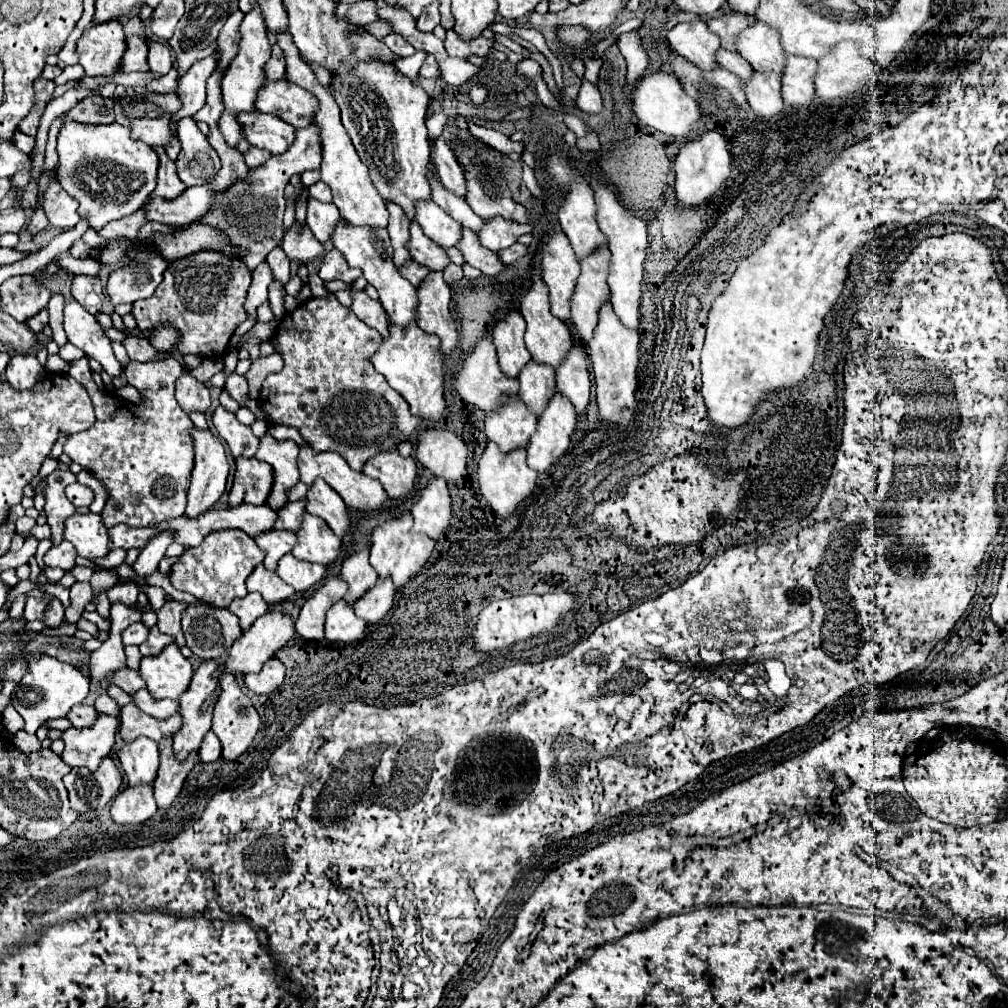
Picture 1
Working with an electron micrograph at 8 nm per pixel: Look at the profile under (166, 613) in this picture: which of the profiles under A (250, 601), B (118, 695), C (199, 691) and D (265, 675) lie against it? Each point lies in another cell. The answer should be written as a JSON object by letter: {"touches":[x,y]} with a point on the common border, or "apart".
{"A":"apart","B":"apart","C":"apart","D":"apart"}

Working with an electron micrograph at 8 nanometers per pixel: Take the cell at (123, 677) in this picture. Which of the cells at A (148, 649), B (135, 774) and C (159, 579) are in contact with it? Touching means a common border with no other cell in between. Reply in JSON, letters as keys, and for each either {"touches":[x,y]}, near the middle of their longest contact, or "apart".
{"A":"apart","B":"apart","C":"apart"}

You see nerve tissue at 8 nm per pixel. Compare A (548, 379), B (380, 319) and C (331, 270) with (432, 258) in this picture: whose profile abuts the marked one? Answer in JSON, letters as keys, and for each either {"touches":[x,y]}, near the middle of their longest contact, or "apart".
{"A":"apart","B":"apart","C":"apart"}

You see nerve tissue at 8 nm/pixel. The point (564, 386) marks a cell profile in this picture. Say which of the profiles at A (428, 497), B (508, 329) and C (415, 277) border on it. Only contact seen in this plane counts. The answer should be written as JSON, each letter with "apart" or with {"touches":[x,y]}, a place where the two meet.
{"A":"apart","B":"apart","C":"apart"}

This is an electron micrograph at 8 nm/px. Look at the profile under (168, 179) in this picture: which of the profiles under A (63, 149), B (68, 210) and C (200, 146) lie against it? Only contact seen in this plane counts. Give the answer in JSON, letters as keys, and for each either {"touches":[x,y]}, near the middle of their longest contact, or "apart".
{"A":{"touches":[156,172]},"B":"apart","C":{"touches":[178,175]}}

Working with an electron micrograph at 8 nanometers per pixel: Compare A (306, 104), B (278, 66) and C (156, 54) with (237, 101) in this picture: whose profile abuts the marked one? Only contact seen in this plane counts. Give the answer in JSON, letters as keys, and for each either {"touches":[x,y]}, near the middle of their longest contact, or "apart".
{"A":{"touches":[257,94]},"B":{"touches":[265,63]},"C":"apart"}

